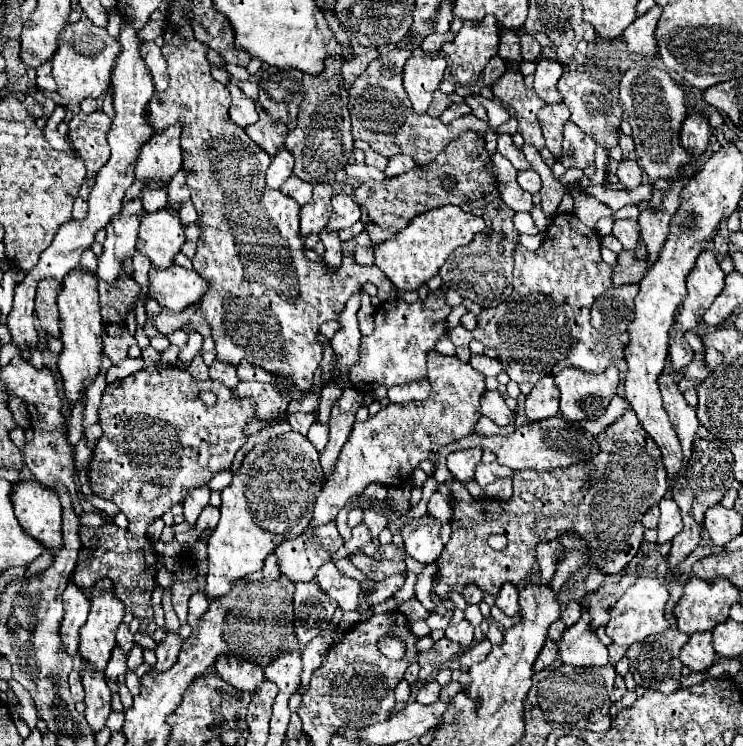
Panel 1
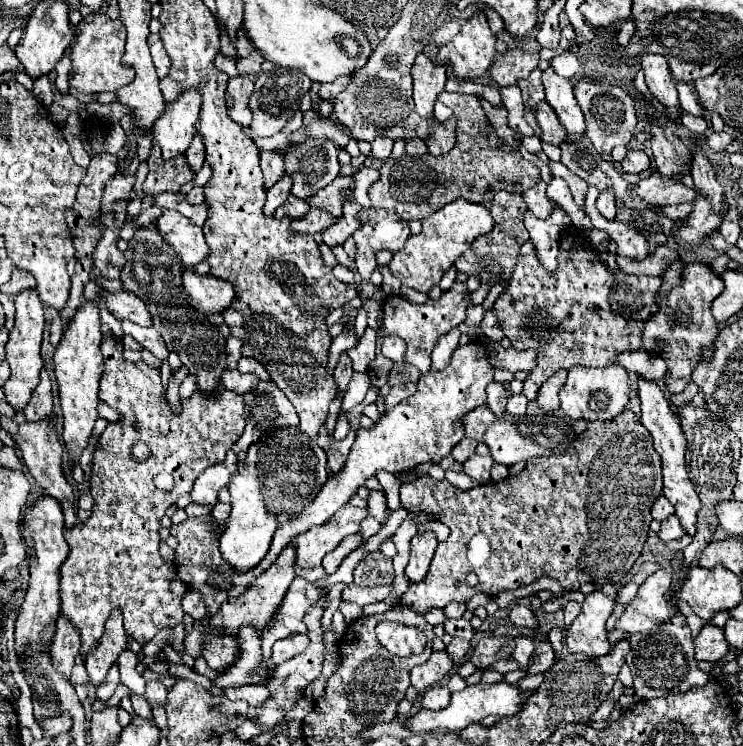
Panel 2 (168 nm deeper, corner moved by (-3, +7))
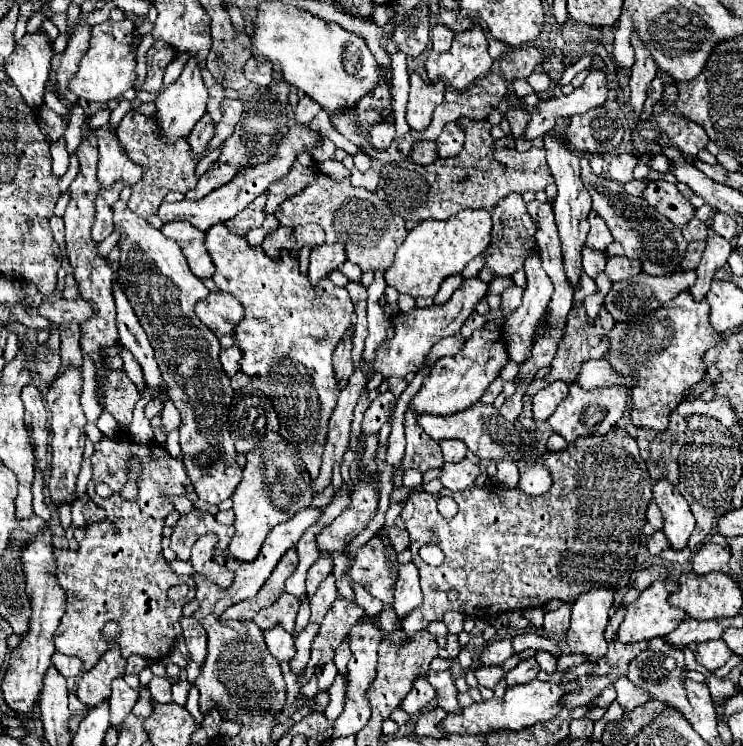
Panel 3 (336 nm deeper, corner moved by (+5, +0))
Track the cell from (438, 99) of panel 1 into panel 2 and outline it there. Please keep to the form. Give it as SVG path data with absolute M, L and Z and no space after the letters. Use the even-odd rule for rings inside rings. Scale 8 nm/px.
M443 91L437 100L451 107L457 119L471 123L471 143L455 143L455 147L445 157L435 157L427 153L415 157L385 159L381 167L381 179L373 183L369 189L373 207L395 211L401 219L413 221L413 219L425 219L427 215L435 213L437 209L459 197L471 203L485 203L491 201L493 195L501 189L523 193L531 189L535 183L539 183L541 179L539 169L531 161L523 159L519 151L509 147L497 135L487 115L483 115L483 109L475 99L475 95Z

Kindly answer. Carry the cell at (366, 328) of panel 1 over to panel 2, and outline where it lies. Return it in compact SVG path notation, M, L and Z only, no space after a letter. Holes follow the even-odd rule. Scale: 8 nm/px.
M369 329L365 331L365 335L361 337L361 343L347 351L347 355L351 357L353 361L353 369L359 371L359 373L369 373L371 369L371 361L375 359L375 337L377 337L377 331L375 329Z

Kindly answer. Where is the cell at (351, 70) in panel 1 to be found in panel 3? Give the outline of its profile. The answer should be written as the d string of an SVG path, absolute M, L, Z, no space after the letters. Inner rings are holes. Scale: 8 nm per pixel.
M303 96L303 98L299 100L299 104L297 104L297 110L295 110L295 122L307 124L307 122L311 122L311 120L317 116L317 112L321 112L321 110L323 110L323 108L321 108L319 104L315 104L313 98Z

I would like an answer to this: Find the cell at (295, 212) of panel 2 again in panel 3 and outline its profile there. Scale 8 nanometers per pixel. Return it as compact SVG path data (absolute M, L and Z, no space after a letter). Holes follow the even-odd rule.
M279 226L275 232L271 232L265 242L263 248L267 250L267 254L271 254L271 258L279 256L279 248L287 248L291 250L295 246L295 236L293 236L293 228L287 226Z

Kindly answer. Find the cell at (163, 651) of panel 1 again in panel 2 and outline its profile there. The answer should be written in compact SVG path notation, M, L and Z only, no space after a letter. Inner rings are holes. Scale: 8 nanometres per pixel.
M149 681L149 683L147 683L147 691L145 691L143 697L145 697L145 701L149 703L149 707L155 709L155 707L159 707L159 705L165 703L167 689L165 689L163 683L159 683L159 681Z

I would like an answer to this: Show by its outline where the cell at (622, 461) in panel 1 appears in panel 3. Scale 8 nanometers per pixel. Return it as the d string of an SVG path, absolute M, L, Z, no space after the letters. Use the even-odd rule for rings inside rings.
M613 428L603 436L577 438L567 446L567 450L545 452L539 458L549 468L553 478L551 490L541 496L529 496L519 486L503 488L497 482L489 482L483 488L469 486L461 492L443 488L439 494L429 494L421 490L405 500L401 518L405 520L405 528L411 536L409 550L415 566L419 568L423 590L423 602L401 618L401 628L407 636L425 630L433 620L441 620L447 610L455 610L471 618L493 618L499 612L509 612L515 608L525 610L543 606L553 598L571 602L579 594L593 588L621 590L629 586L643 526L647 524L647 504L653 494L653 480L647 472L645 460L639 454L635 438L627 430ZM441 494L447 494L457 502L459 512L455 518L443 518L437 512L437 498ZM423 544L437 544L445 552L441 566L429 566L421 560L419 548ZM449 588L459 592L457 602L447 602L445 594Z

